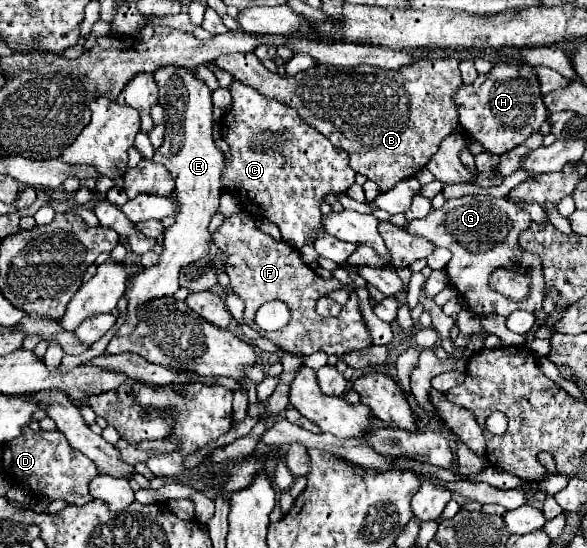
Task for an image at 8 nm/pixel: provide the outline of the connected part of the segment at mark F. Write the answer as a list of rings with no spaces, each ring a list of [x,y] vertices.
[[[238,211],[224,219],[224,223],[212,233],[214,245],[220,249],[224,259],[224,271],[230,277],[228,289],[244,301],[244,323],[252,329],[260,331],[254,323],[254,315],[266,301],[282,301],[290,309],[290,323],[280,331],[260,331],[266,339],[270,339],[276,347],[292,355],[312,355],[316,351],[324,351],[326,355],[336,355],[338,359],[352,351],[362,351],[372,345],[370,331],[362,319],[358,309],[356,293],[350,293],[346,305],[342,307],[340,315],[334,319],[322,319],[316,313],[316,301],[320,297],[328,297],[330,291],[344,289],[340,281],[326,281],[318,277],[302,259],[296,247],[288,245],[286,241],[276,241],[264,231],[256,227],[256,219],[246,213]]]

